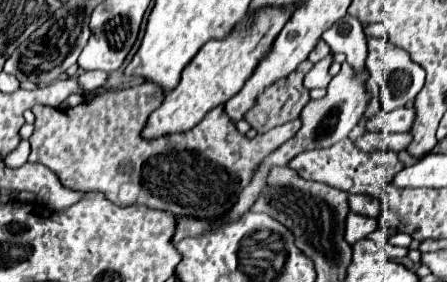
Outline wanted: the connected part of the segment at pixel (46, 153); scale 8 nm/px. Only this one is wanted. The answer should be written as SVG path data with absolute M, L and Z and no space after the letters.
M145 81L144 85L134 89L98 95L94 97L94 101L82 103L78 107L54 109L46 105L36 105L32 107L36 121L34 121L34 133L30 137L32 153L28 161L46 165L50 171L58 175L60 183L72 191L102 191L106 199L118 203L120 185L136 183L144 191L148 191L142 193L142 205L150 209L164 209L178 217L188 217L188 219L214 221L222 217L226 211L230 211L230 207L234 207L234 201L238 201L240 191L250 183L260 163L300 129L300 119L296 119L278 125L268 133L256 135L254 139L248 139L246 135L238 133L234 121L226 115L224 105L218 105L196 127L192 127L186 133L172 133L156 139L144 139L142 129L146 125L146 119L154 109L160 107L160 101L164 101L162 87Z

